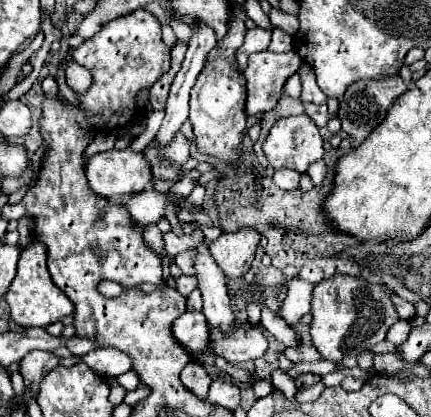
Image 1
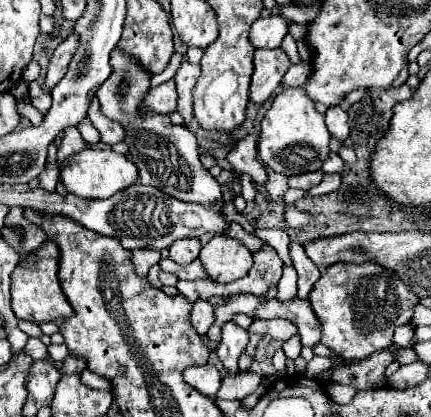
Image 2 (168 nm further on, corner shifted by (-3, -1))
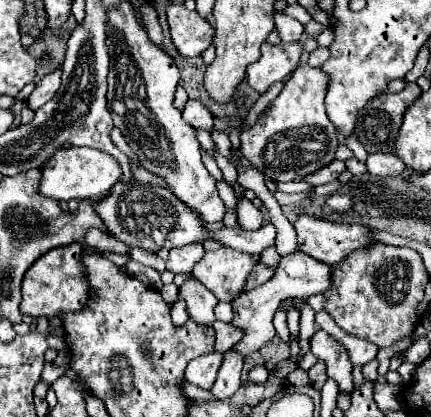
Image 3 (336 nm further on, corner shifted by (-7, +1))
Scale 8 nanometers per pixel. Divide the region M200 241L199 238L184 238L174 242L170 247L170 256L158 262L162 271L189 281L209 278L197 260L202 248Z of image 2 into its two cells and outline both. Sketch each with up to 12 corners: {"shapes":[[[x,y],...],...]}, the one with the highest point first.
{"shapes":[[[199,238],[177,240],[169,258],[186,265],[198,259],[202,248]],[[168,257],[159,260],[163,272],[192,281],[209,278],[198,260],[176,264]]]}

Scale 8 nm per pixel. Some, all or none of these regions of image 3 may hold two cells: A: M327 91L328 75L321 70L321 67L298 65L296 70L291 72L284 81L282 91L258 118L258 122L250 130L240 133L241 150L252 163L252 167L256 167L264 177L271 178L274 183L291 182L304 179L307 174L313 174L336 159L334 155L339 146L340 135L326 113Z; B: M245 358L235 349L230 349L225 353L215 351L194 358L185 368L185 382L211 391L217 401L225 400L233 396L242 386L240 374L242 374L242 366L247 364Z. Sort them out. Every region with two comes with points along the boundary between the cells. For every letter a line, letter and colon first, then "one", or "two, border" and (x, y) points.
A: one
B: two, border (223, 353), (222, 361), (217, 369), (211, 390)

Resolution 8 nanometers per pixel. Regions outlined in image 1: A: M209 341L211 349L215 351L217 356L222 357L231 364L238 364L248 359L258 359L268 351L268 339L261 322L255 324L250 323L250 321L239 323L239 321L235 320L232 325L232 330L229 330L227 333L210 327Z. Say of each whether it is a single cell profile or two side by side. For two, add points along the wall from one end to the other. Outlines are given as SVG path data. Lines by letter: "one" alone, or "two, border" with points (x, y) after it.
A: one

